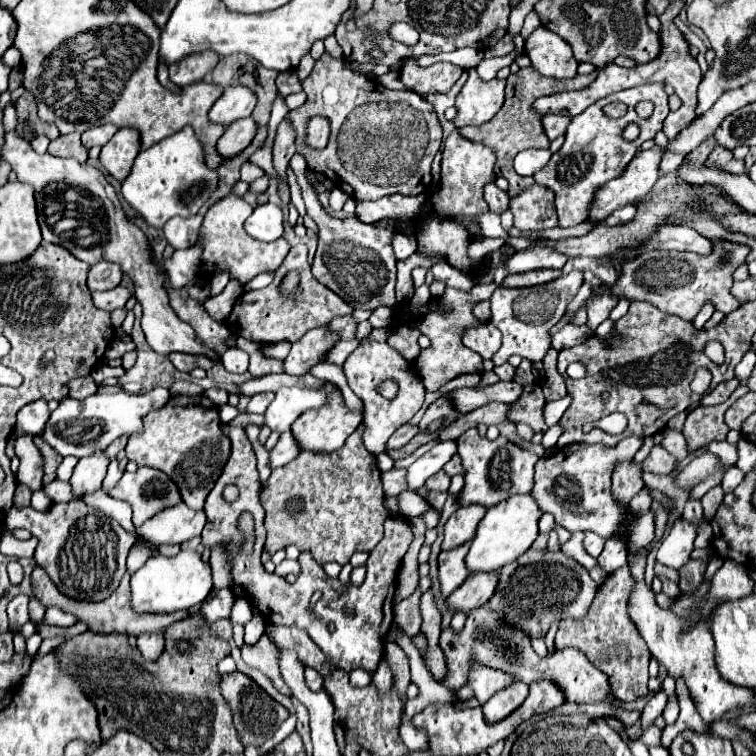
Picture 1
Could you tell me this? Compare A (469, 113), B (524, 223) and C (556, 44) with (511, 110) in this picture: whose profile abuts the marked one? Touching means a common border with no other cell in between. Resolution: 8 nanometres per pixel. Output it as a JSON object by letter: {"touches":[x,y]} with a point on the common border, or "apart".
{"A":{"touches":[494,116]},"B":{"touches":[523,191]},"C":{"touches":[550,76]}}

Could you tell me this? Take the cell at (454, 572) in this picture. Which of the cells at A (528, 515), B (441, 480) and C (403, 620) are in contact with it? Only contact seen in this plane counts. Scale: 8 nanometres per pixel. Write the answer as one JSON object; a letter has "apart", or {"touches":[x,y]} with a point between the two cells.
{"A":{"touches":[464,560]},"B":"apart","C":"apart"}

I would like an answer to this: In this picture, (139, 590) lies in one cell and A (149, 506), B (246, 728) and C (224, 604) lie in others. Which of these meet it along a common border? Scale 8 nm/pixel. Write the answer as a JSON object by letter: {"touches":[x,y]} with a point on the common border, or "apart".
{"A":"apart","B":"apart","C":{"touches":[207,596]}}

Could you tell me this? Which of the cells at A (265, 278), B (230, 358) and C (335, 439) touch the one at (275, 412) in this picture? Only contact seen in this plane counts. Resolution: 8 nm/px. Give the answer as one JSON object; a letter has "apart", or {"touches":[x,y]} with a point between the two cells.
{"A":"apart","B":"apart","C":{"touches":[308,410]}}

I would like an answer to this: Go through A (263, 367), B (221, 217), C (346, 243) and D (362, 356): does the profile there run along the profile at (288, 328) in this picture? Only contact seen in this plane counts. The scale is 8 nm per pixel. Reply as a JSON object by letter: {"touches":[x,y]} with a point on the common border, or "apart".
{"A":{"touches":[249,339]},"B":{"touches":[283,259]},"C":{"touches":[330,288]},"D":"apart"}

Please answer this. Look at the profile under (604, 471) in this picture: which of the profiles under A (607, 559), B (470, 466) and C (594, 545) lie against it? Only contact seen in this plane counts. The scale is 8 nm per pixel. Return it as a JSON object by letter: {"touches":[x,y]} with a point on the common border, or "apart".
{"A":{"touches":[627,544]},"B":{"touches":[533,475]},"C":{"touches":[595,533]}}

